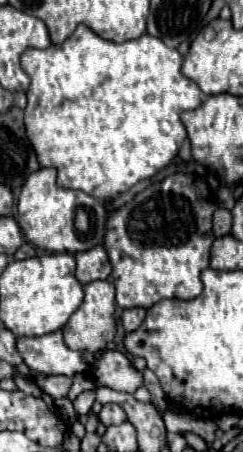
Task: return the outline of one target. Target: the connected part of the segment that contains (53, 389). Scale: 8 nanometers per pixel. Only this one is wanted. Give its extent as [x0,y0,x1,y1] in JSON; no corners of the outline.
[35,375,73,399]

